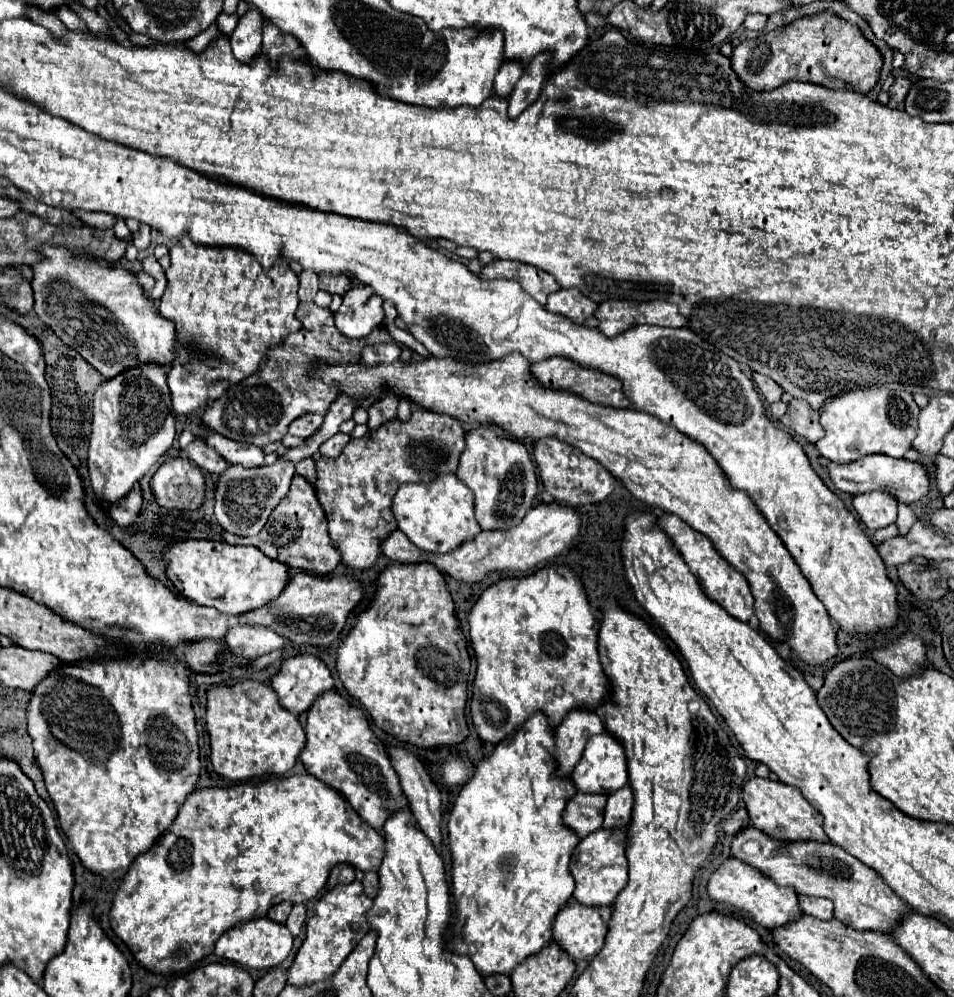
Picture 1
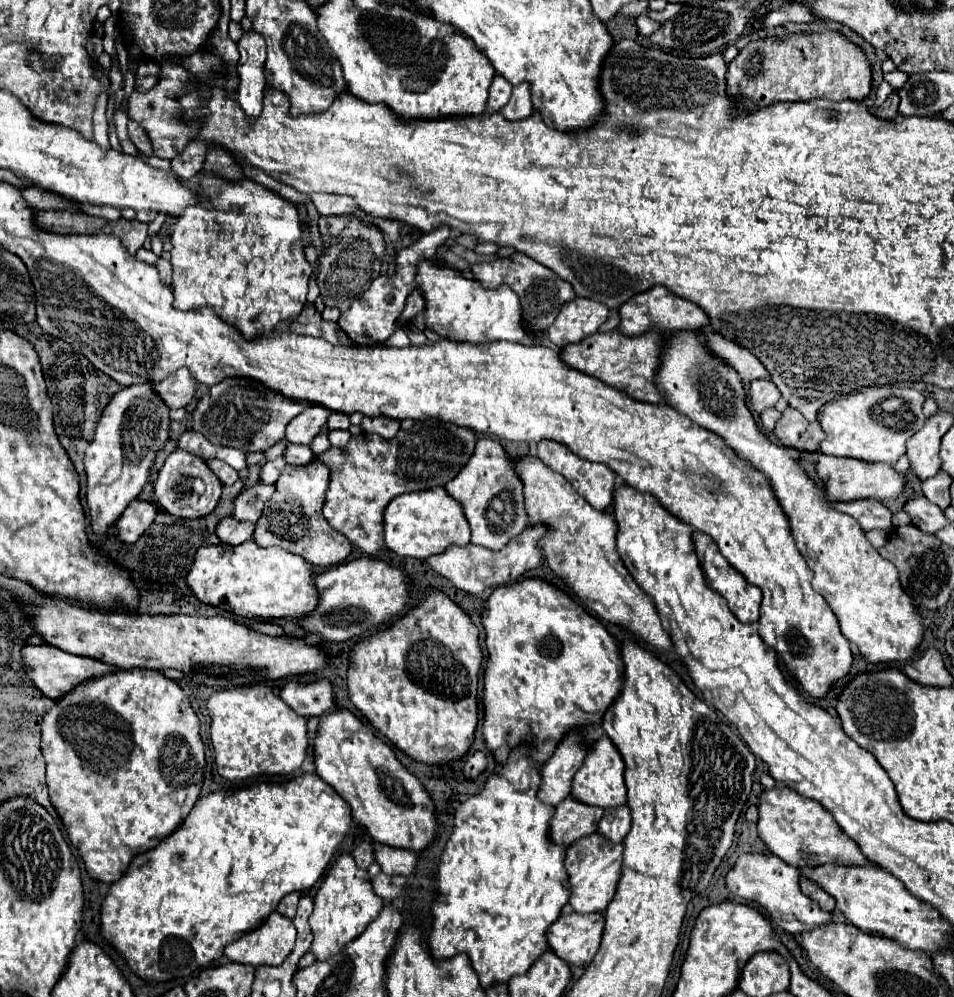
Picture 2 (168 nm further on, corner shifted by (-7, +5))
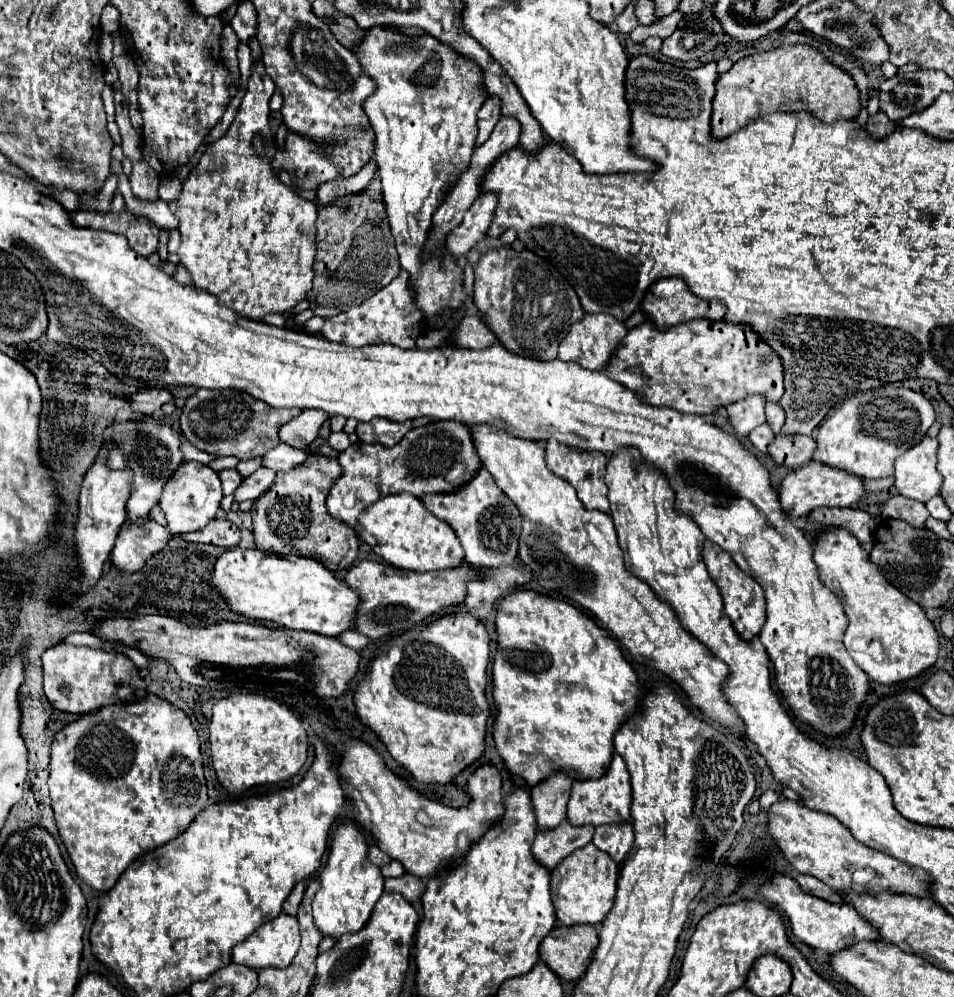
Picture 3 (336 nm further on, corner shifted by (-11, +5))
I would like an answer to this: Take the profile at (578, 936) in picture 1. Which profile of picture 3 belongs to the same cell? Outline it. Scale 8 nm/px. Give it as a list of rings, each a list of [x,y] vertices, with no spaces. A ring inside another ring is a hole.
[[[558,925],[542,941],[540,959],[560,981],[578,981],[588,969],[596,947],[598,933],[594,925]]]

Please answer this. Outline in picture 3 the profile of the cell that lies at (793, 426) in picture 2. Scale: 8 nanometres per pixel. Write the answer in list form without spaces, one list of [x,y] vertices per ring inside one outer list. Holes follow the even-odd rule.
[[[776,435],[774,443],[768,447],[770,457],[776,465],[798,469],[812,461],[814,453],[814,439],[812,437],[782,437]]]

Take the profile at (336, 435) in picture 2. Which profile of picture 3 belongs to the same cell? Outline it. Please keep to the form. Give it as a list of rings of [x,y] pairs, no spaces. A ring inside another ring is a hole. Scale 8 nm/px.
[[[344,431],[330,433],[330,437],[328,437],[328,445],[330,445],[332,449],[336,449],[336,451],[344,451],[344,449],[350,447],[350,439],[348,439],[348,435],[346,435]]]

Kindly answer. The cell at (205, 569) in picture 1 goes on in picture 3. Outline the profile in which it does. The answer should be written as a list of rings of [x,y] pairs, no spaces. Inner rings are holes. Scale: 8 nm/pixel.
[[[230,549],[226,551],[214,567],[212,577],[214,587],[228,601],[230,609],[248,619],[268,619],[288,629],[312,631],[328,637],[338,637],[348,629],[354,629],[354,617],[358,611],[358,593],[328,571],[320,561],[310,557],[274,557],[272,553],[258,549]]]

